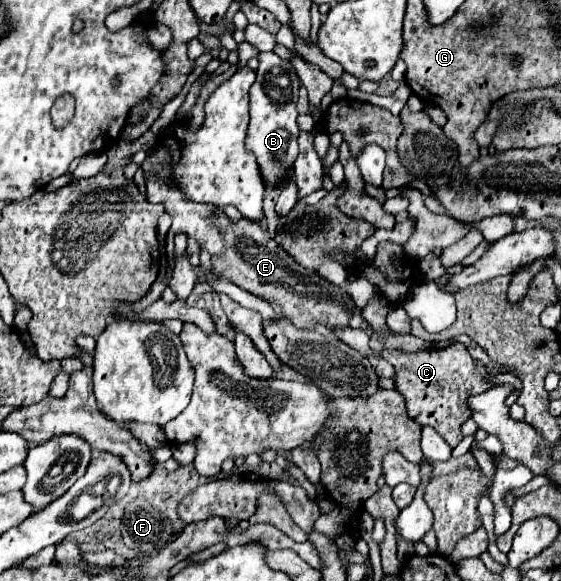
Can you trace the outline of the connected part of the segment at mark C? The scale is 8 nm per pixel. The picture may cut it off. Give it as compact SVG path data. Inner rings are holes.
M462 343L450 345L446 349L430 347L414 353L400 349L384 349L382 357L394 367L396 391L406 401L408 417L418 421L420 425L434 427L450 447L456 447L462 441L460 427L472 415L468 399L494 387L492 383L484 381L484 377L476 371L476 361L470 357L468 349Z

